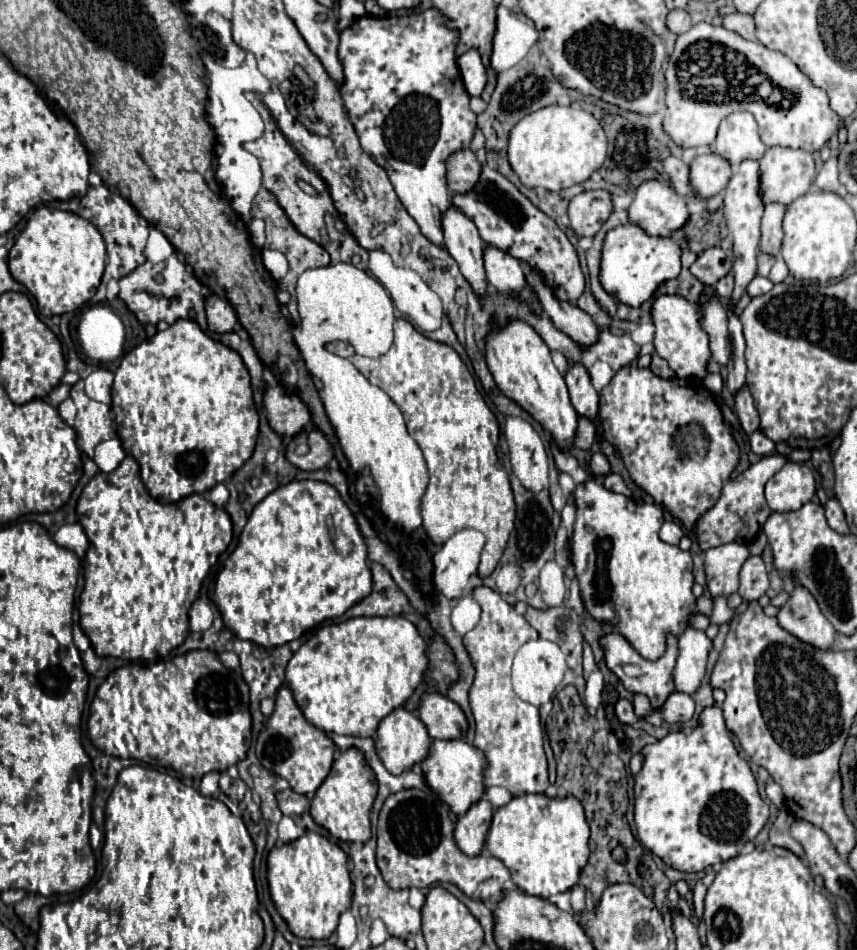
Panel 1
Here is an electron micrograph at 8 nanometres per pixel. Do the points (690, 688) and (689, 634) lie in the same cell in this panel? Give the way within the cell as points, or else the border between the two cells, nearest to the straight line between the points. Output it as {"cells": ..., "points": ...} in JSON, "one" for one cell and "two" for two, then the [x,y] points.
{"cells":"one","points":[[686,661]]}

